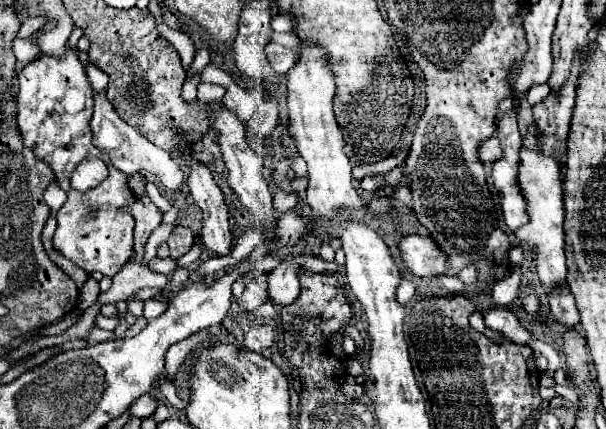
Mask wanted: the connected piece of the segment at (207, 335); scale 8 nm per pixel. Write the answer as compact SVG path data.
M211 326L209 330L201 330L201 332L185 338L185 340L173 344L173 346L167 350L167 358L165 358L165 376L171 380L171 378L179 372L181 364L185 362L187 354L191 352L191 348L203 344L205 340L215 342L213 336L225 336L225 328L223 328L223 326Z

